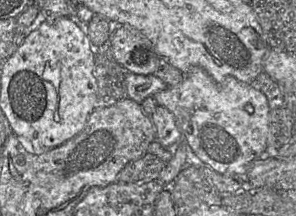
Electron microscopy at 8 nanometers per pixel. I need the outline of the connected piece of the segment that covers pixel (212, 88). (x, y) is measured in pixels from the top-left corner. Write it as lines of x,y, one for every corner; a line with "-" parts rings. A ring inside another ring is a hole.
191,67
183,81
176,86
158,91
153,95
158,105
166,107
176,118
183,139
200,161
218,173
245,173
251,163
267,153
269,113
266,95
251,84
243,83
233,76
227,76
221,83
215,82
201,67

